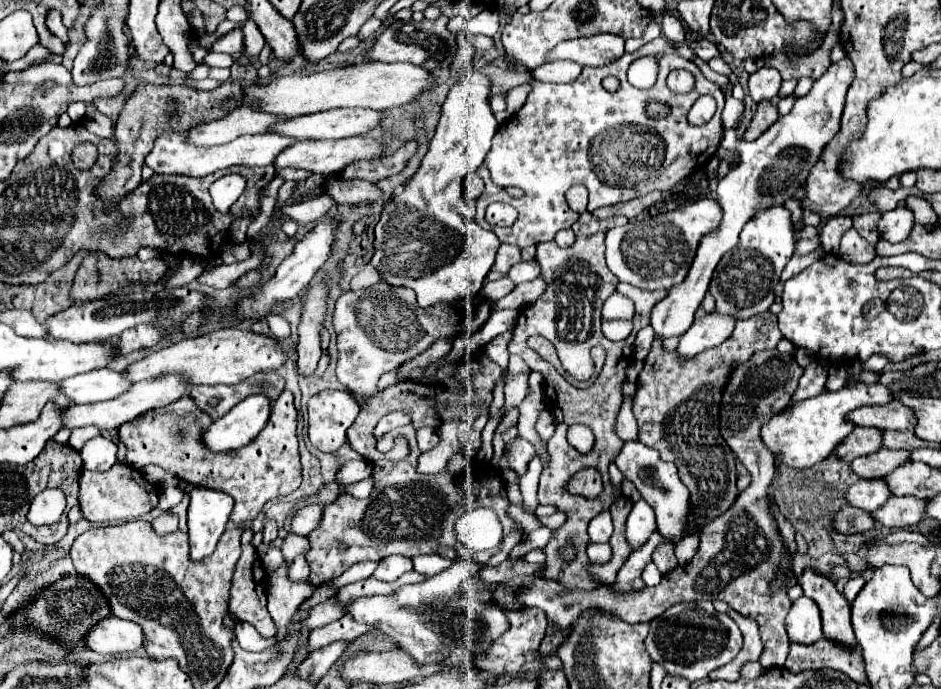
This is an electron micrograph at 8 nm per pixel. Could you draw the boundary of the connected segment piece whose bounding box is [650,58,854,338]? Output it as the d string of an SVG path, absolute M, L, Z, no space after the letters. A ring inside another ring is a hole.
M844 58L840 62L834 62L822 78L816 80L814 88L796 100L794 108L778 118L758 140L746 142L736 137L735 130L725 130L720 146L725 149L735 149L740 152L740 164L734 166L720 182L718 182L718 204L722 208L722 222L718 230L706 234L698 246L698 254L694 256L694 262L678 286L672 286L668 290L668 296L660 300L652 308L650 326L660 338L670 336L682 336L694 322L694 312L698 310L714 266L720 262L720 258L730 252L738 244L738 234L744 228L744 224L754 216L754 212L764 210L766 206L782 206L788 198L796 196L796 190L804 184L804 180L810 174L810 168L818 162L818 156L822 156L822 146L838 134L838 122L842 118L842 102L846 100L846 90L850 88L850 82L854 80L854 66L850 58Z

